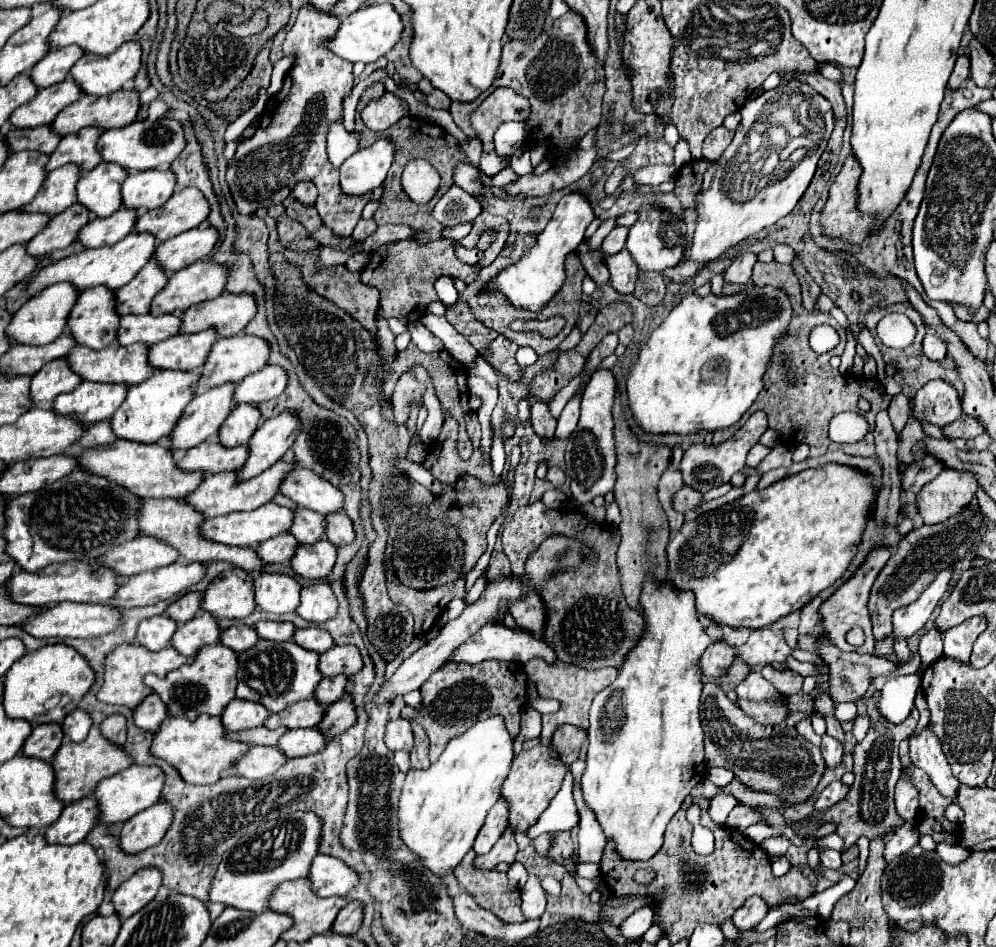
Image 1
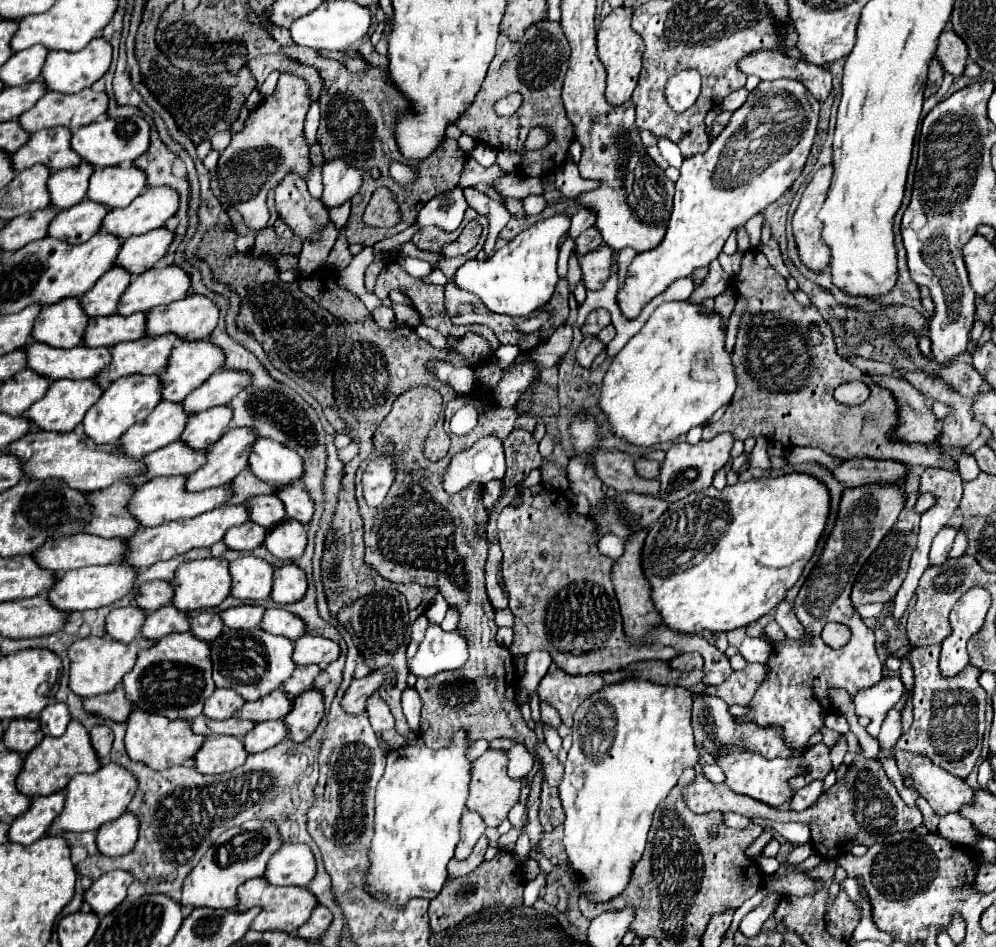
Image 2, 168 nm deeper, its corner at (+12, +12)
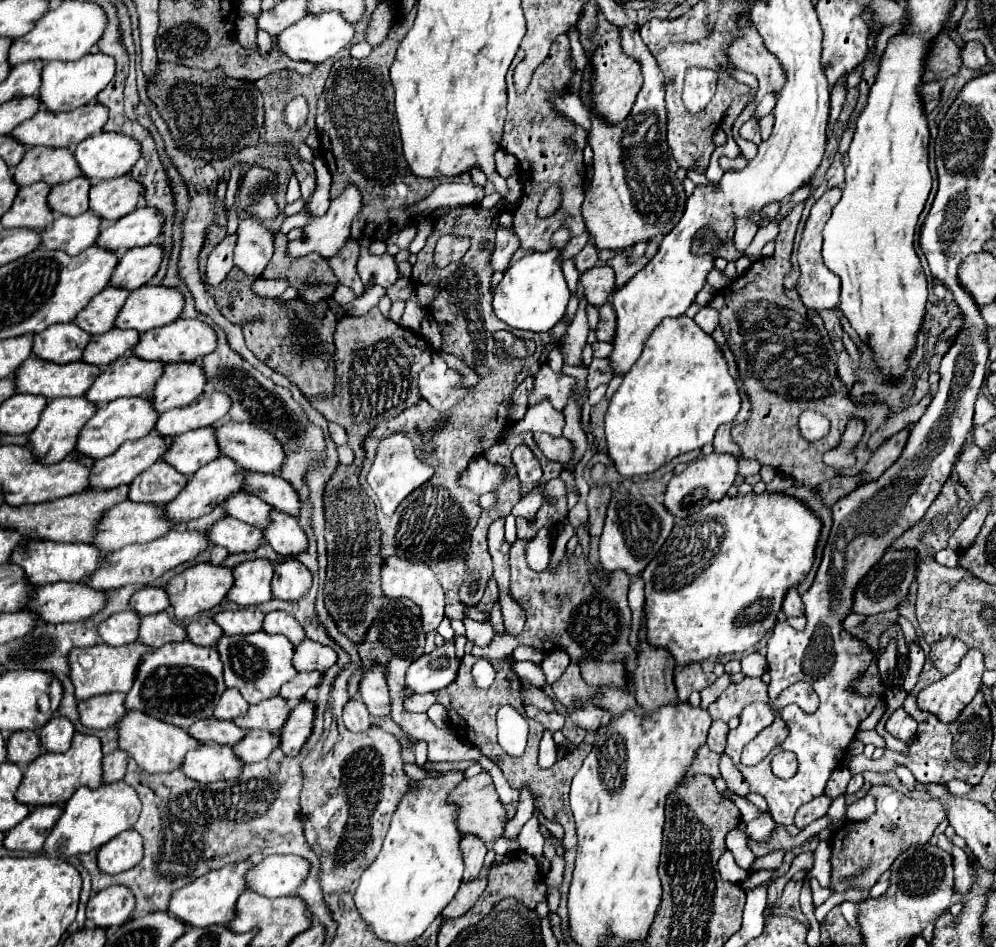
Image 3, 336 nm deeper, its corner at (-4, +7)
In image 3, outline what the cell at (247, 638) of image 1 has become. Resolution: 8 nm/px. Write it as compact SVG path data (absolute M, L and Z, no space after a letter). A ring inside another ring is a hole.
M206 615L198 617L196 621L192 621L186 627L188 627L188 639L192 643L196 643L196 645L200 643L200 645L214 647L218 643L218 639L224 635L224 631L220 629L220 625L214 623L212 617L206 617Z

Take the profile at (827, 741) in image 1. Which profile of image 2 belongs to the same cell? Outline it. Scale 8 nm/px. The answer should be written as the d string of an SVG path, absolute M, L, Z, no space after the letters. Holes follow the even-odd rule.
M814 744L814 746L806 752L804 762L806 762L806 766L808 766L808 774L792 780L792 788L794 788L794 790L798 790L798 788L802 788L802 786L808 786L808 784L814 782L814 780L826 778L826 774L832 770L830 750L828 750L824 744Z

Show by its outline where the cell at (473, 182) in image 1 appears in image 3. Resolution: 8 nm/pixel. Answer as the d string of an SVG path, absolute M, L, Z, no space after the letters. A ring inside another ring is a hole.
M498 227L498 231L496 231L496 249L492 253L494 271L504 271L518 247L520 247L520 239L516 237L516 233L506 229L506 227Z

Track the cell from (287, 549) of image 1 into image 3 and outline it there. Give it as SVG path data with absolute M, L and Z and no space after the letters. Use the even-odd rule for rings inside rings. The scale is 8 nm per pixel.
M226 517L218 521L210 529L210 533L212 533L212 545L226 547L230 553L256 551L264 541L262 529L244 525L242 521L236 521L234 517Z

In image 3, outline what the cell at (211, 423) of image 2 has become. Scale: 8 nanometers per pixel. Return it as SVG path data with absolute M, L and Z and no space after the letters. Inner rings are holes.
M200 427L196 431L182 433L170 443L164 461L176 467L184 475L196 473L208 461L214 461L220 455L220 445L216 439L216 427Z

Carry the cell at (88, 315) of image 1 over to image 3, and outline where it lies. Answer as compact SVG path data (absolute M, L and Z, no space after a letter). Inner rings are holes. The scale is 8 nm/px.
M60 323L34 335L34 353L52 363L80 361L90 333L80 329L76 323Z

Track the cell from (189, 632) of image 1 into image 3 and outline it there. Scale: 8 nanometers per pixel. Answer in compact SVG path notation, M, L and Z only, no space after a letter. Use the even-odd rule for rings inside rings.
M164 611L142 617L138 639L150 647L160 647L172 641L186 641L186 629Z

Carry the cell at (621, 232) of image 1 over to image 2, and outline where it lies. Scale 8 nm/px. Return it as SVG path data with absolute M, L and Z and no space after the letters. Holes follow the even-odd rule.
M592 226L592 228L588 228L586 232L582 232L582 234L576 238L574 252L576 252L578 256L584 256L584 254L596 250L600 244L602 244L602 240L600 240L600 232L596 232L596 228Z

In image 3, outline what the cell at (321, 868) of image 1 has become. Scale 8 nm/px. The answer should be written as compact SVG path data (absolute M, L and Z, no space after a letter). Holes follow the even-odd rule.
M268 855L248 873L248 887L264 897L294 895L308 873L310 863L300 855Z

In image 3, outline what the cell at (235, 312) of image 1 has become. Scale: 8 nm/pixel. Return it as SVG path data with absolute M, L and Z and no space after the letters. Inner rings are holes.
M176 319L158 329L150 329L142 333L134 353L148 361L160 359L164 363L172 363L172 361L196 361L198 357L204 357L214 349L216 349L216 331L208 323L200 319Z

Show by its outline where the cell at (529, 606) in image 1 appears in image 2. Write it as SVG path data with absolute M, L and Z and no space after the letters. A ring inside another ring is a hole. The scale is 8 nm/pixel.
M492 542L488 548L488 558L486 558L486 594L488 594L490 604L496 610L508 606L508 592L502 582L500 562L502 562L500 546L498 546L498 542Z

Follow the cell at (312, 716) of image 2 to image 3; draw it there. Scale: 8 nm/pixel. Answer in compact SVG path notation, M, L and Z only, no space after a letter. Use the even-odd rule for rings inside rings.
M302 699L296 705L296 709L292 711L292 717L288 717L288 725L284 725L284 729L280 731L280 737L282 737L280 747L284 753L288 753L290 757L296 757L300 753L300 749L304 747L304 743L312 735L314 715L316 715L314 703Z

